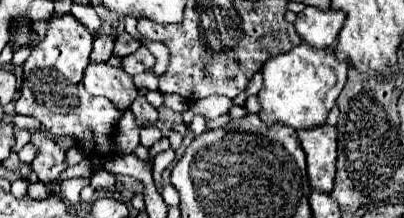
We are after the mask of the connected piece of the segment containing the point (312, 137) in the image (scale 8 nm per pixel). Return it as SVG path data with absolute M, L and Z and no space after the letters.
M321 125L309 131L299 131L297 135L307 155L307 175L311 187L321 193L331 193L335 181L335 157L337 157L335 127Z

